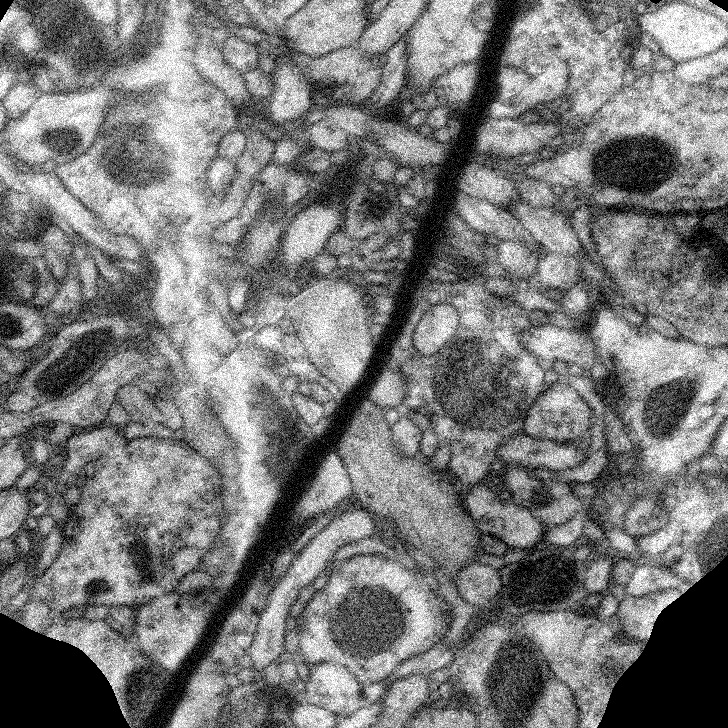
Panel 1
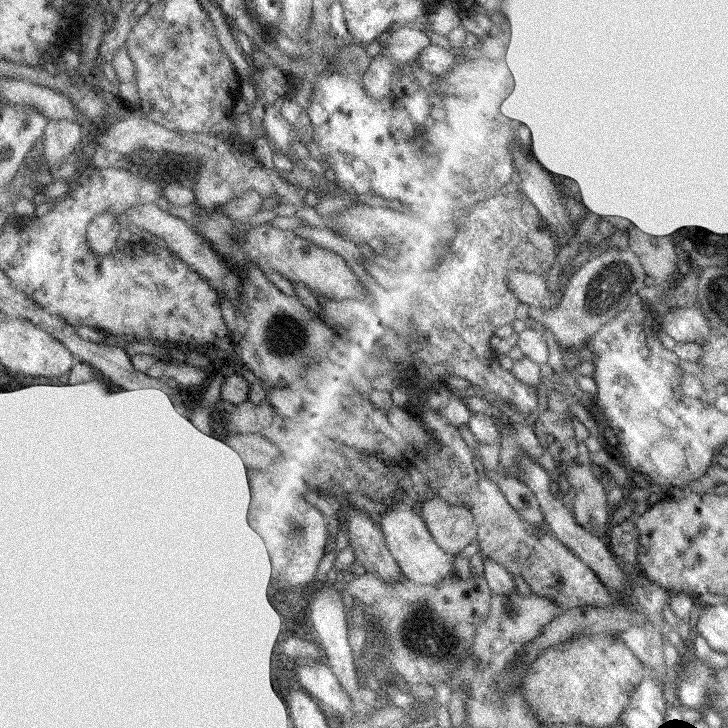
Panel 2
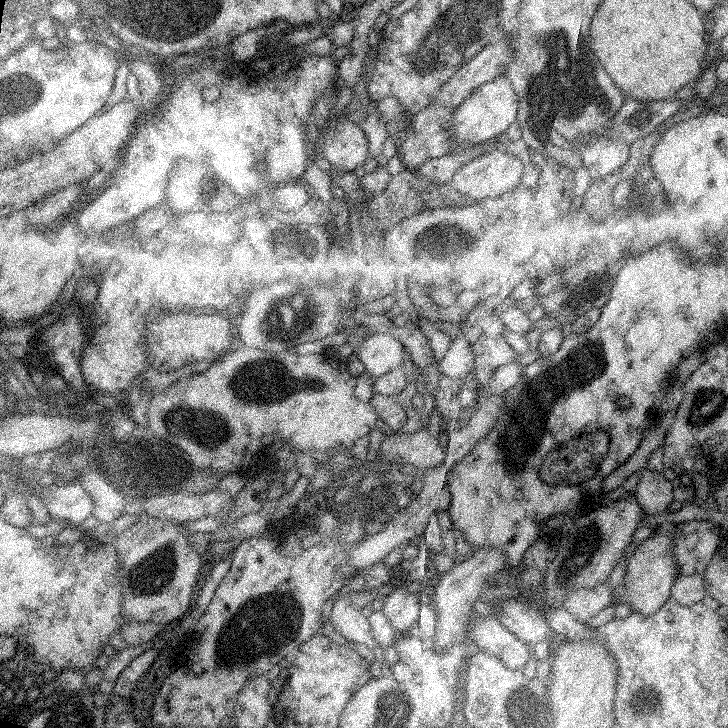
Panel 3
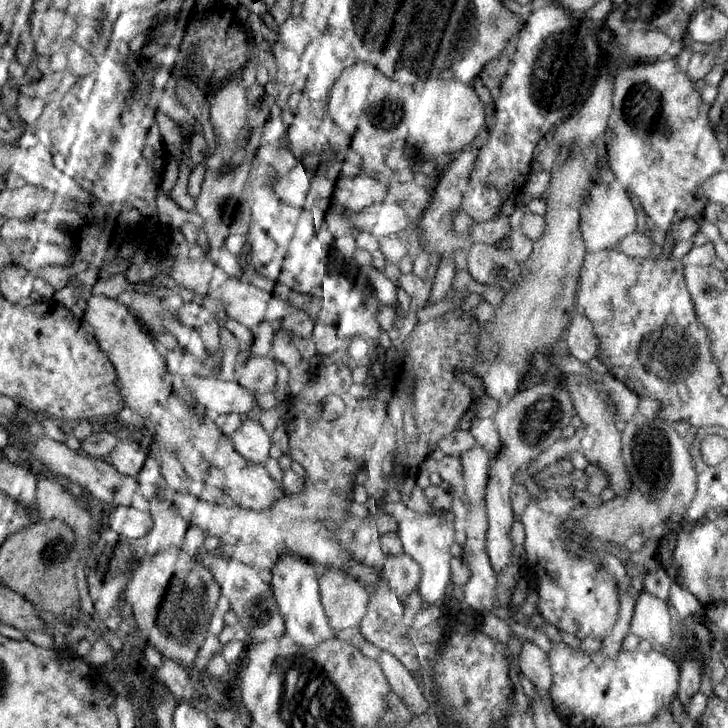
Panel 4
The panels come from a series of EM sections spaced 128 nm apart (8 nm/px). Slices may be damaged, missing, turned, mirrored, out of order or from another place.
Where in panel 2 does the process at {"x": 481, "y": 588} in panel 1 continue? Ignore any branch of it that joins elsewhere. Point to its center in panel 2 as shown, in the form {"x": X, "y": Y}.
{"x": 249, "y": 451}

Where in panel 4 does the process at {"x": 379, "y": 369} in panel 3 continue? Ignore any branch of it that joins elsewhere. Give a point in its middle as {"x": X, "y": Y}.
{"x": 224, "y": 397}

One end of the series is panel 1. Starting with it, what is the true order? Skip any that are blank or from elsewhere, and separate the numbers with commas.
1, 4, 2, 3

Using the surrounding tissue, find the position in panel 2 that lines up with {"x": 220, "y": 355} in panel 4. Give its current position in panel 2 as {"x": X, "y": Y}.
{"x": 313, "y": 272}

